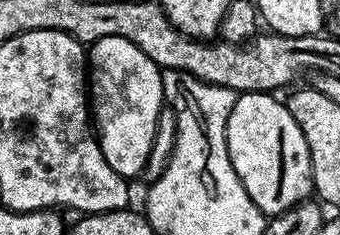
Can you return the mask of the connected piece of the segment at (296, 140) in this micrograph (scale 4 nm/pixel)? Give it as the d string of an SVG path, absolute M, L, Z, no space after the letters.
M242 93L237 96L228 120L228 154L230 163L246 187L246 195L265 215L285 213L300 201L307 201L313 196L312 164L310 151L294 115L290 115L287 104L279 101L279 96L267 93Z

